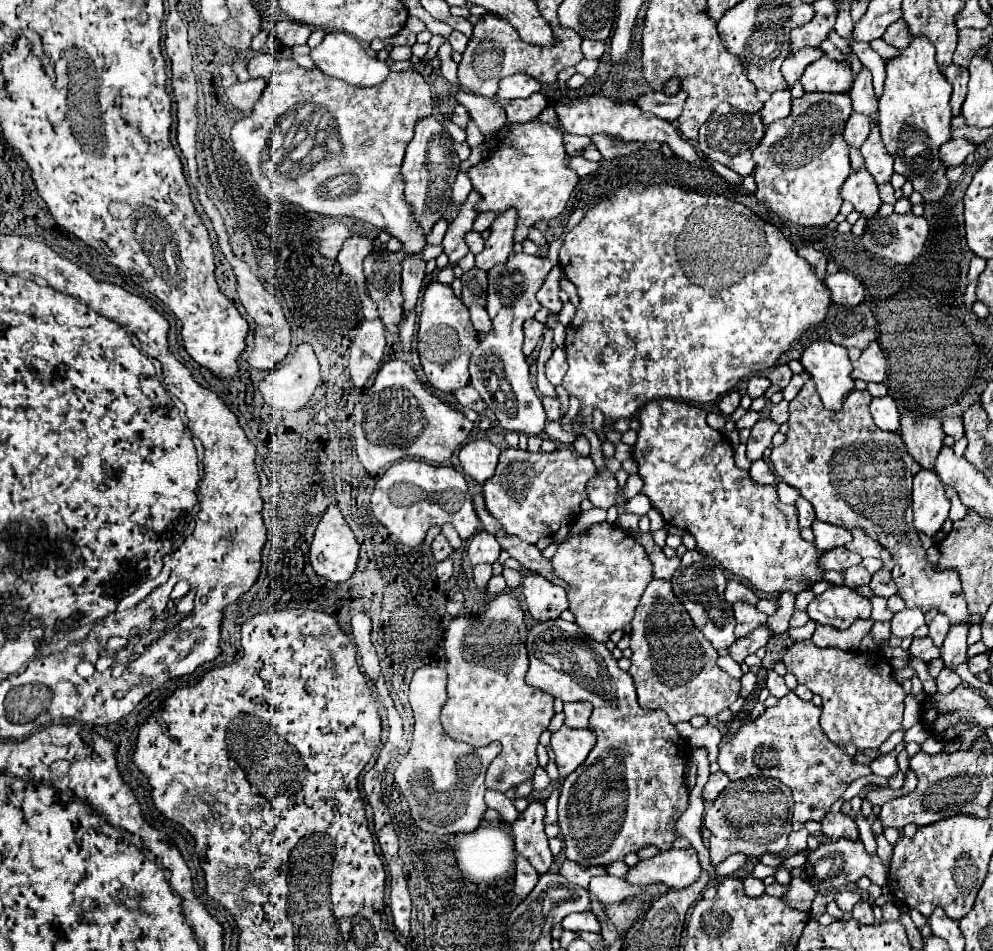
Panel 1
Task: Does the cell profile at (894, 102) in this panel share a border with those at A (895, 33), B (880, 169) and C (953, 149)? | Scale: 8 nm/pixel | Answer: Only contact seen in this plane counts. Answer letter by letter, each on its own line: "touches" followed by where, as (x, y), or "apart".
A: touches (908, 45)
B: touches (885, 148)
C: touches (940, 157)

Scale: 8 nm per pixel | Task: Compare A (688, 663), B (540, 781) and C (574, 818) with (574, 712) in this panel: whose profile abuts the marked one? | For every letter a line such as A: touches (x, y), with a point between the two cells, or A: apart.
A: apart
B: apart
C: touches (584, 701)

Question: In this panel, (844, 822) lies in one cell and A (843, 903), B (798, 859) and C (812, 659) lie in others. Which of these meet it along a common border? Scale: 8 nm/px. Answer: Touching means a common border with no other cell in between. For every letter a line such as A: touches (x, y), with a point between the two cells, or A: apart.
A: apart
B: apart
C: apart

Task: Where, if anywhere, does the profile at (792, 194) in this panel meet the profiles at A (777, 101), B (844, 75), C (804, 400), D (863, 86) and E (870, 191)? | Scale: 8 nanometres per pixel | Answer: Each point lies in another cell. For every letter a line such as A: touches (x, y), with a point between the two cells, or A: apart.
A: touches (783, 118)
B: touches (827, 92)
C: apart
D: touches (851, 102)
E: touches (841, 185)

